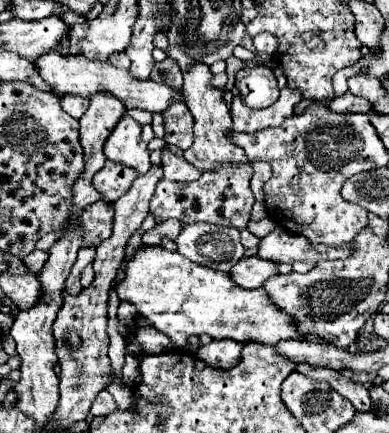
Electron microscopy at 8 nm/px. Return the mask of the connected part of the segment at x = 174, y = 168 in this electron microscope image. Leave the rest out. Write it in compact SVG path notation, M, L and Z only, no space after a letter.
M169 149L163 151L161 165L165 171L165 179L169 179L169 181L197 181L197 177L201 177L201 169L193 167L183 157L173 155Z

